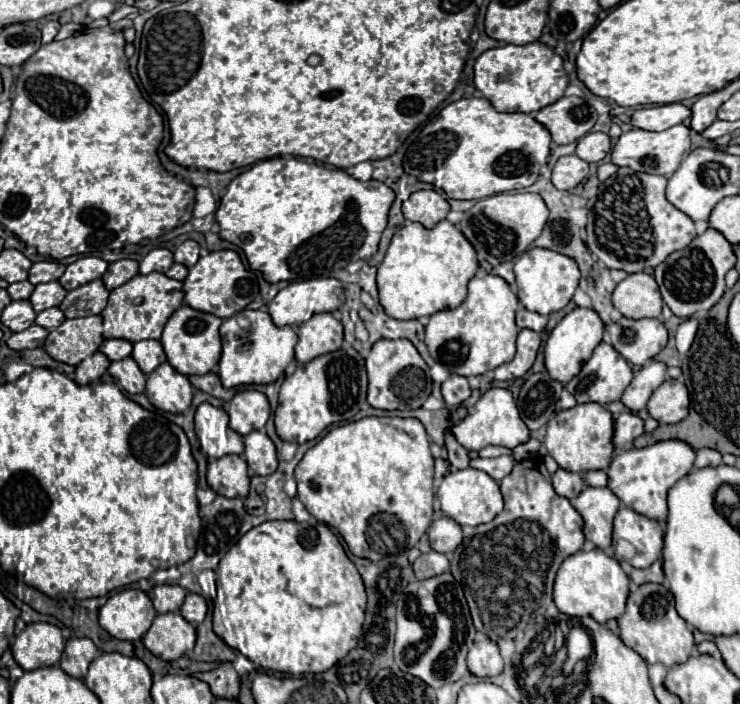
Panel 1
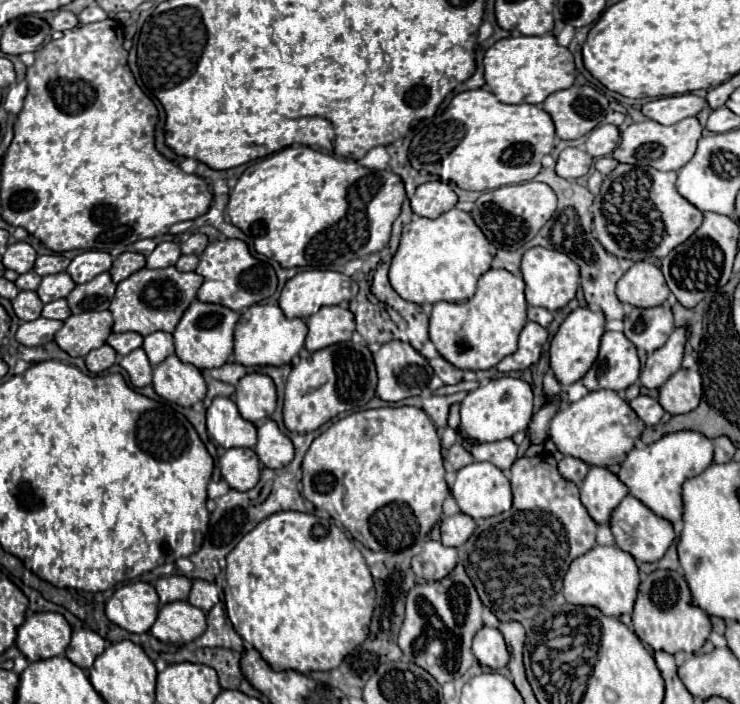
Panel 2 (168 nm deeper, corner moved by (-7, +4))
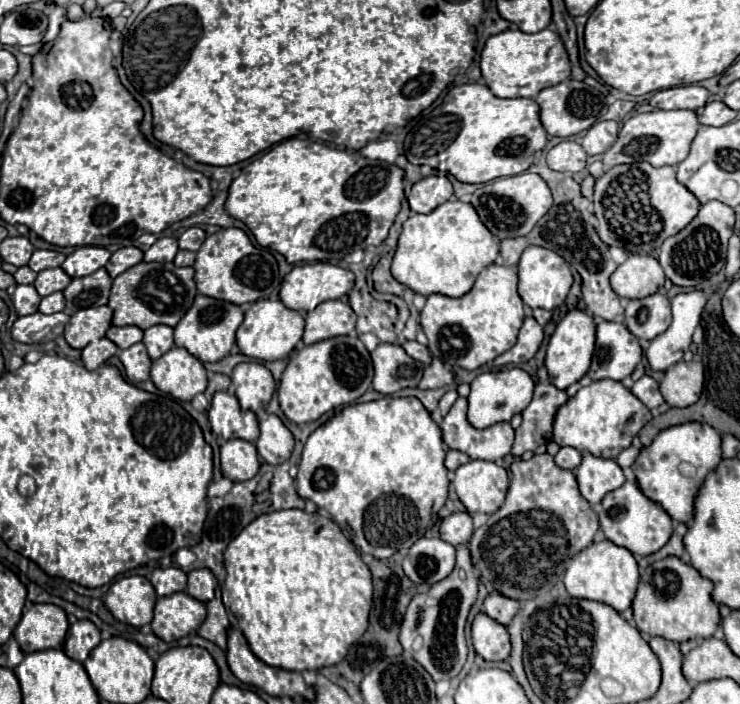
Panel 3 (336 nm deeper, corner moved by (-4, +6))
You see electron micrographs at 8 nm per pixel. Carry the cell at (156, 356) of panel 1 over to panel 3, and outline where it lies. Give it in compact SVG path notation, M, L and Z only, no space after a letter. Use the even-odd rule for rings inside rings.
M159 324L159 326L151 326L145 330L145 338L143 338L143 344L147 346L147 352L149 352L149 358L155 360L159 356L163 356L167 350L173 348L173 328L171 326L165 326L165 324Z

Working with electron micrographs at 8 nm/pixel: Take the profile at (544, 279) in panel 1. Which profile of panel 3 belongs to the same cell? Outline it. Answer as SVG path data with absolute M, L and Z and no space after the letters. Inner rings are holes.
M529 246L521 254L519 260L519 296L529 308L543 308L553 310L561 306L567 298L567 292L573 284L571 270L567 262L553 250L547 250L543 246Z

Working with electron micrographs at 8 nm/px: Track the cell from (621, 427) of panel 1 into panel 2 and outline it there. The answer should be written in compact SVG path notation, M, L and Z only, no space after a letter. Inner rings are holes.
M638 396L638 398L630 400L628 404L646 426L658 424L660 418L664 416L664 408L658 404L658 400L654 400L650 396Z

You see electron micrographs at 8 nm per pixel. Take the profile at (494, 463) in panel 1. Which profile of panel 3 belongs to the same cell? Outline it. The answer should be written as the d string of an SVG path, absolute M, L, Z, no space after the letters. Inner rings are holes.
M457 398L455 404L451 406L451 410L443 416L443 422L441 422L441 430L443 430L443 442L453 448L453 450L459 450L459 452L465 452L471 460L499 460L499 458L505 458L511 450L511 444L513 444L513 428L511 428L511 422L497 422L493 426L487 426L487 428L475 428L471 426L471 422L467 420L467 398Z

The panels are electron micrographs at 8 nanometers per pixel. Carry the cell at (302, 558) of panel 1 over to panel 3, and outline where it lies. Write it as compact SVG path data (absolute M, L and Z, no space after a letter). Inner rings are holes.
M277 510L261 514L229 542L225 570L223 604L237 616L237 628L247 638L251 652L269 666L303 672L339 664L349 646L367 630L373 604L371 572L341 528L319 512Z

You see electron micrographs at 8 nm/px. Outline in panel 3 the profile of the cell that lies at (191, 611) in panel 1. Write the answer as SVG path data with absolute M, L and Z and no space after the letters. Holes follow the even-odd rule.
M199 568L199 570L189 572L189 582L187 582L189 596L201 602L209 602L213 598L215 586L217 586L217 580L209 568Z

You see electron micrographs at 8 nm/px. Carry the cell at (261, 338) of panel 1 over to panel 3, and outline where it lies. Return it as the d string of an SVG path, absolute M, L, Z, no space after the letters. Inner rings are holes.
M257 300L245 312L245 320L237 330L237 344L243 354L259 360L281 360L287 358L295 344L301 340L305 320L297 310L289 310L279 300Z

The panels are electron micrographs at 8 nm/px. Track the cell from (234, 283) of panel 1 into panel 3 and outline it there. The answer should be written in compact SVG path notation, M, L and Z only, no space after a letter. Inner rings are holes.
M223 228L205 238L195 260L197 290L205 296L227 300L233 304L255 302L269 298L273 290L281 286L281 276L275 256L261 246L255 246L241 228Z

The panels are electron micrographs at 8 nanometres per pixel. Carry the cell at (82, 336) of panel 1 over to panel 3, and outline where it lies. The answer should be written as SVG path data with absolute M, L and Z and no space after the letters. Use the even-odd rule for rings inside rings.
M109 306L99 308L83 308L75 312L65 326L65 340L71 348L85 348L89 342L99 340L105 336L107 328L111 326L113 310Z

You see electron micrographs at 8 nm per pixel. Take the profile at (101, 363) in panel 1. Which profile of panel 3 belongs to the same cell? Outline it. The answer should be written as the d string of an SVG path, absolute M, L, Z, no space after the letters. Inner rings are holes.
M99 338L87 344L81 352L83 364L87 370L97 370L103 362L107 362L119 348L109 340L109 338Z

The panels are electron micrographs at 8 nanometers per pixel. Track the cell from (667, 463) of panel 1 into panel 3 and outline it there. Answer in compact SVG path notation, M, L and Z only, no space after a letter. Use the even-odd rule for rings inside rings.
M687 422L681 426L671 426L669 430L663 430L653 440L651 446L643 448L639 458L633 464L633 472L645 496L659 502L673 520L687 524L693 520L693 502L707 472L715 470L719 462L721 462L721 434L709 424ZM683 462L693 464L697 468L697 480L691 480L679 472L679 464Z

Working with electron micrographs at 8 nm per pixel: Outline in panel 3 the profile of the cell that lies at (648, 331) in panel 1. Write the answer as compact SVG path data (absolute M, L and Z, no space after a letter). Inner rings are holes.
M655 292L641 300L629 300L629 304L625 308L625 324L637 338L653 340L657 334L663 334L669 328L669 322L671 322L671 302L661 292Z

